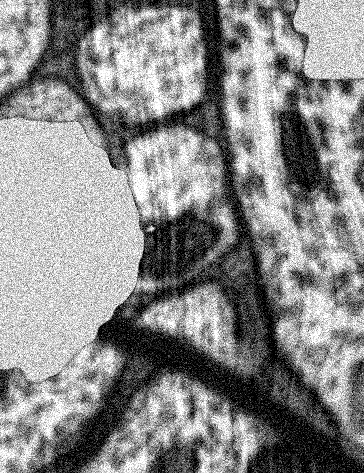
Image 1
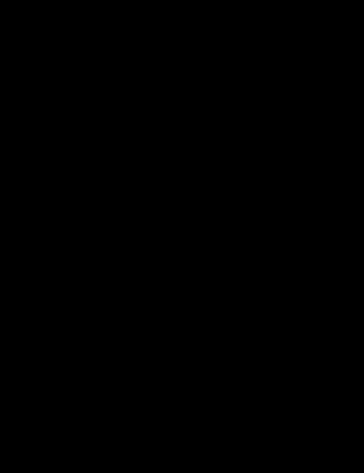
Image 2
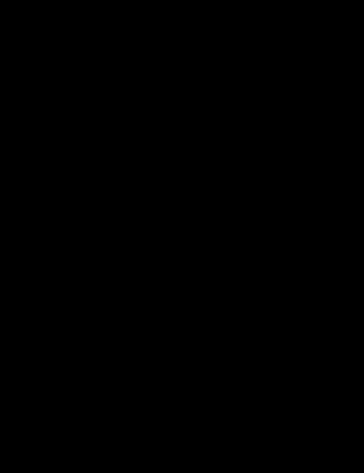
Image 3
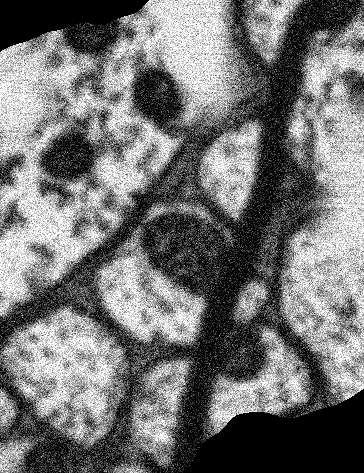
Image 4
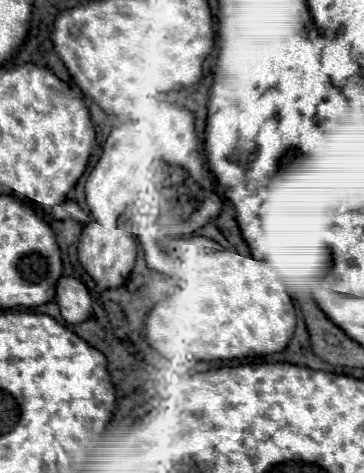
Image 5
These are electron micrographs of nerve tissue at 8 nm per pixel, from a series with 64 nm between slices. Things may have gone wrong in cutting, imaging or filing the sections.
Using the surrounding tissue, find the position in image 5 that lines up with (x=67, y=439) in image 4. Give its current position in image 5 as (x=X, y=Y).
(x=83, y=5)

